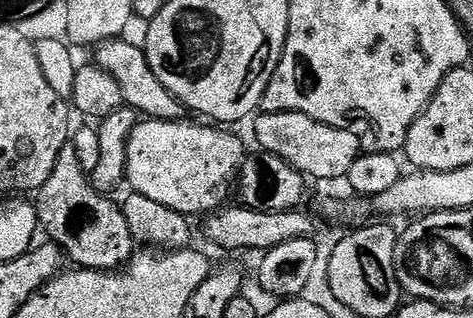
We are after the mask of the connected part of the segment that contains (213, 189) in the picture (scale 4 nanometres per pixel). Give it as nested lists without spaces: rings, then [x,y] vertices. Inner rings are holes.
[[[149,118],[137,122],[128,142],[126,183],[133,192],[141,194],[142,197],[148,197],[168,209],[176,210],[178,214],[187,217],[193,217],[193,215],[204,217],[211,212],[221,210],[229,202],[228,191],[230,195],[236,177],[244,165],[246,152],[244,152],[243,141],[238,136],[231,135],[228,132],[231,130],[221,129],[216,125],[203,127],[200,123],[188,122],[184,119],[162,121]]]

